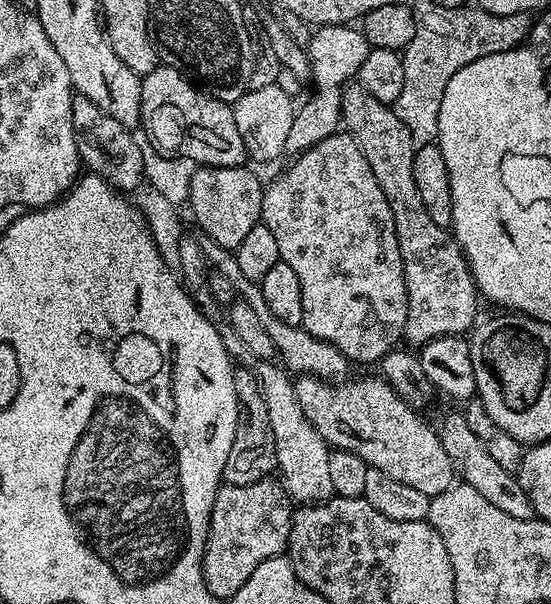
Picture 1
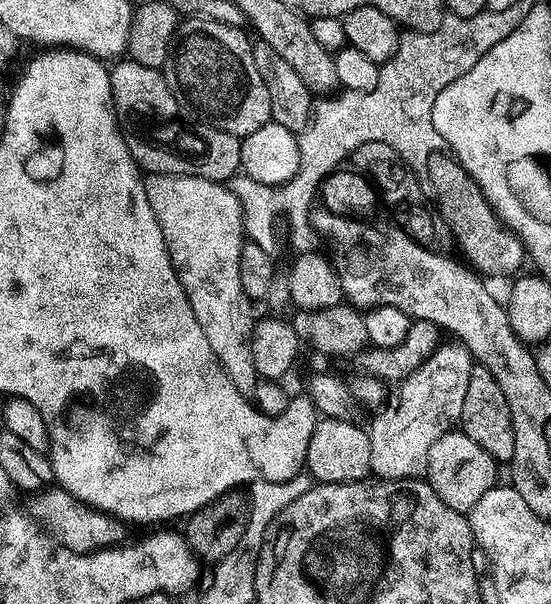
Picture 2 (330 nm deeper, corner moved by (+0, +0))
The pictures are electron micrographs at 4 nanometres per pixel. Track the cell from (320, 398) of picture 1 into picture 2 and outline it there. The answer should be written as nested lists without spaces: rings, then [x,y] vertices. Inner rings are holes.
[[[453,430],[438,438],[434,446],[430,446],[426,480],[432,485],[438,498],[446,502],[446,506],[450,506],[455,512],[467,514],[488,490],[497,487],[496,468],[496,459],[486,454],[486,450],[482,450],[482,446],[474,442],[474,438],[459,430]]]

